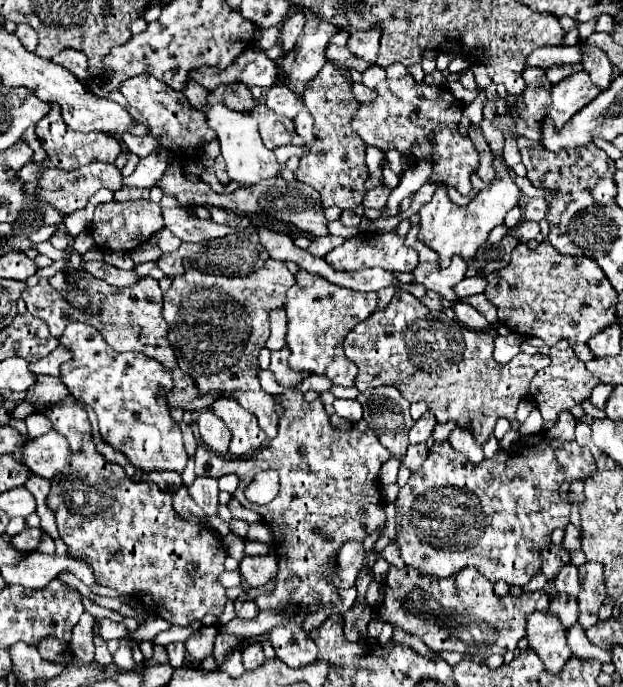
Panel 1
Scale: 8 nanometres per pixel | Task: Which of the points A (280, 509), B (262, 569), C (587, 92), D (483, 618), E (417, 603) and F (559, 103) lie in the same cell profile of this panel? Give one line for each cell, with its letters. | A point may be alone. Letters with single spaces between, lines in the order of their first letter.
A
B
C F
D E

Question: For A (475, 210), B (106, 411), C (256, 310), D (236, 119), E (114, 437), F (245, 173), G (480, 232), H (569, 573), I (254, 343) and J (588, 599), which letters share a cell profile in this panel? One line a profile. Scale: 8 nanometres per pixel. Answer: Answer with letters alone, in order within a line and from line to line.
A G
B E
C I
D F
H
J

